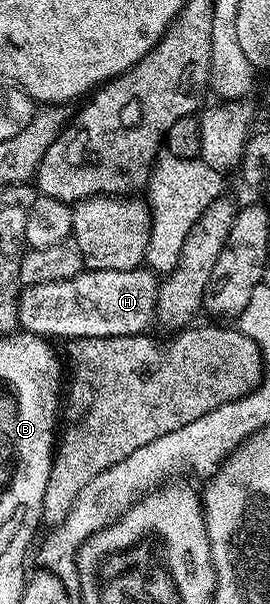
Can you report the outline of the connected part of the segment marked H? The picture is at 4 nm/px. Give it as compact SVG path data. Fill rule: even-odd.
M150 268L133 269L87 269L64 281L45 281L26 286L18 294L19 325L26 332L36 333L39 337L74 339L76 337L124 337L134 333L142 334L156 320L155 304L158 299L160 278Z

